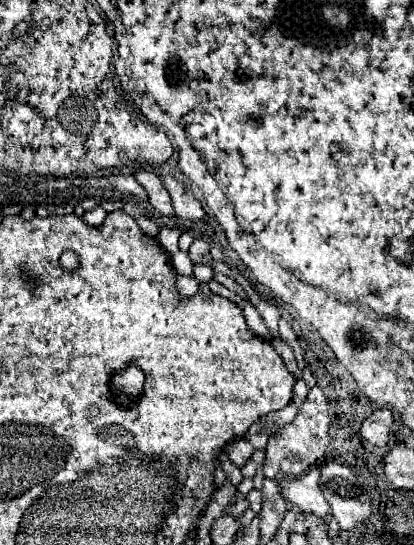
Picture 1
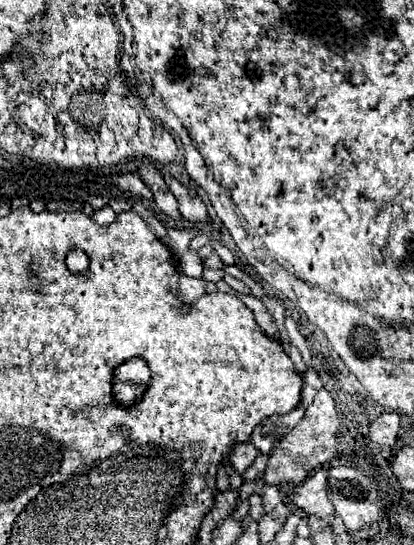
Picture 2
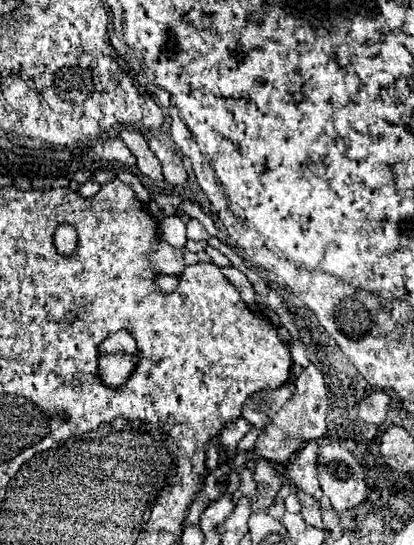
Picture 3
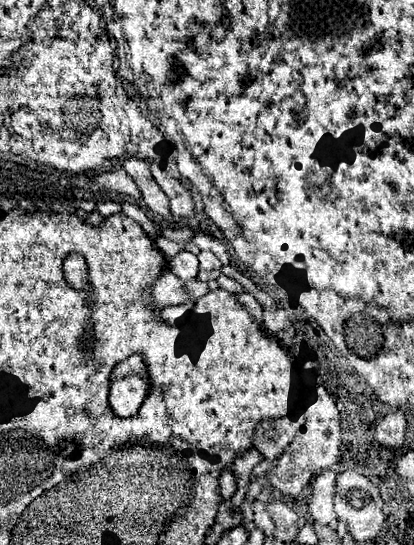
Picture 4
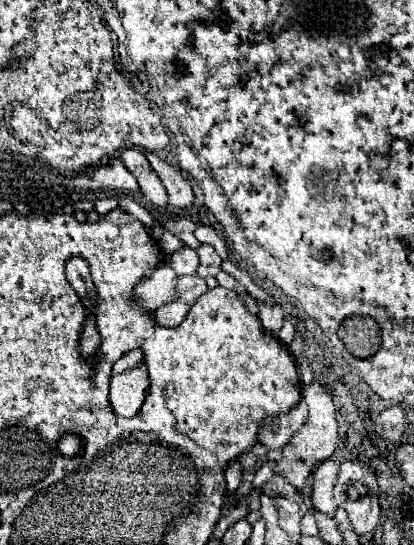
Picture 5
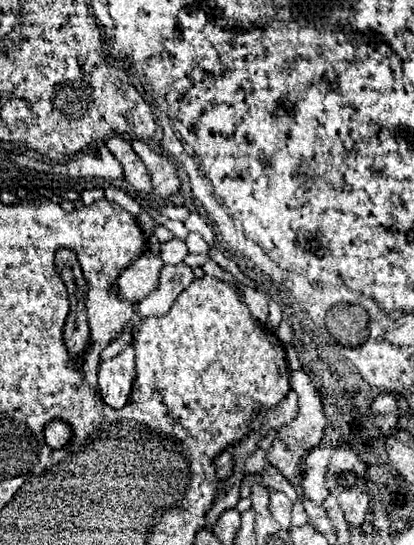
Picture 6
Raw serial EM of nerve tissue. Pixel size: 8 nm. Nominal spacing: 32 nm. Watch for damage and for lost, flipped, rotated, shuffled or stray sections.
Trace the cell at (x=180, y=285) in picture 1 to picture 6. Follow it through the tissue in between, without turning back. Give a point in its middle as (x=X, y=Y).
(x=139, y=280)

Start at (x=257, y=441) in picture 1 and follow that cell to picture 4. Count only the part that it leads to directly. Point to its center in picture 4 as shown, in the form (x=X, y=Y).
(x=271, y=437)

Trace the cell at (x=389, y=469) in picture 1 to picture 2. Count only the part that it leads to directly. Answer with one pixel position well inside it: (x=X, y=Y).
(x=411, y=469)

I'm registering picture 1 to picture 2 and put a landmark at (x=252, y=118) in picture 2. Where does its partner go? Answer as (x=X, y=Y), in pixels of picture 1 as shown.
(x=245, y=119)

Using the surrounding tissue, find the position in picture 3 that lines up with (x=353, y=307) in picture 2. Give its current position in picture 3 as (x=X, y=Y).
(x=343, y=285)

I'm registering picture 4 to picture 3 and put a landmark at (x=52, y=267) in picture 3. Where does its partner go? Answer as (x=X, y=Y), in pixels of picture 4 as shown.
(x=60, y=294)

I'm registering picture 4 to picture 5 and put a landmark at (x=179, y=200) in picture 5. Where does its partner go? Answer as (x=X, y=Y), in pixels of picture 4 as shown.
(x=179, y=207)

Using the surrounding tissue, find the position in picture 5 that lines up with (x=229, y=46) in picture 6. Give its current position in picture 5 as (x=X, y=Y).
(x=242, y=57)

